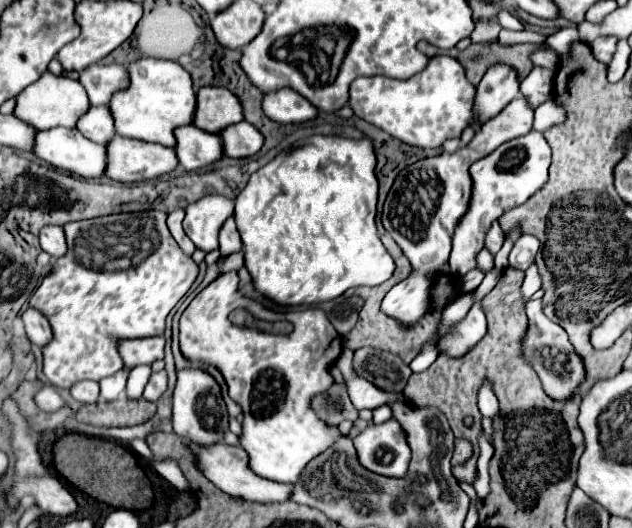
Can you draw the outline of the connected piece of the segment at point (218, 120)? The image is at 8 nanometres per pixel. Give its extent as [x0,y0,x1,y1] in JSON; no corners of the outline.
[194,87,244,133]

